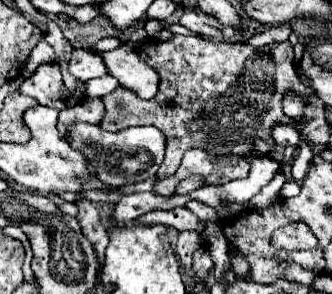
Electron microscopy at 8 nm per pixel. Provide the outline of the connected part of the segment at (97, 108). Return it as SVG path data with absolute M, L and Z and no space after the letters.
M90 98L78 106L74 106L74 110L62 110L60 112L60 122L58 122L58 132L62 134L62 138L66 136L66 122L78 120L78 122L90 122L90 124L98 124L102 122L106 110L102 104L102 98Z

